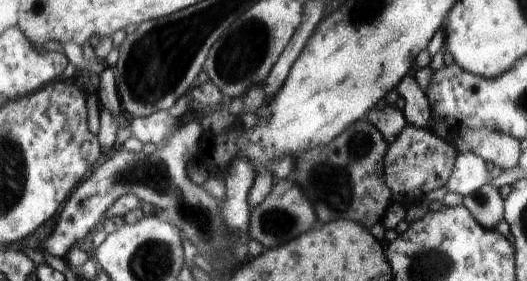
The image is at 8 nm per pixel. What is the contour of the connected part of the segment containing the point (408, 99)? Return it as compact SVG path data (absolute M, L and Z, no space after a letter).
M412 74L405 75L396 89L405 101L402 112L407 123L420 129L430 128L431 105L427 100L425 91L418 85L415 77Z

